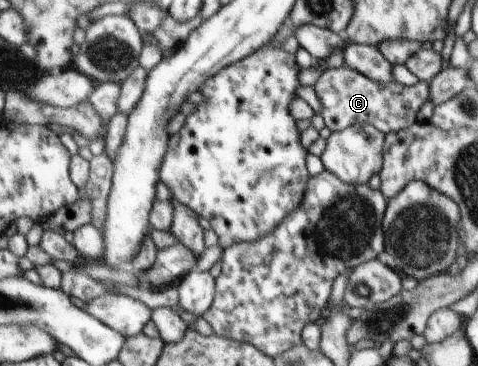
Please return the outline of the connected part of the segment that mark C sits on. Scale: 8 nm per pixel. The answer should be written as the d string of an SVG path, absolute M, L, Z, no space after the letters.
M346 66L325 70L313 86L323 110L321 117L331 132L343 131L356 124L370 124L383 134L395 133L411 127L419 109L429 98L429 83L418 81L413 87L397 82L379 83Z

